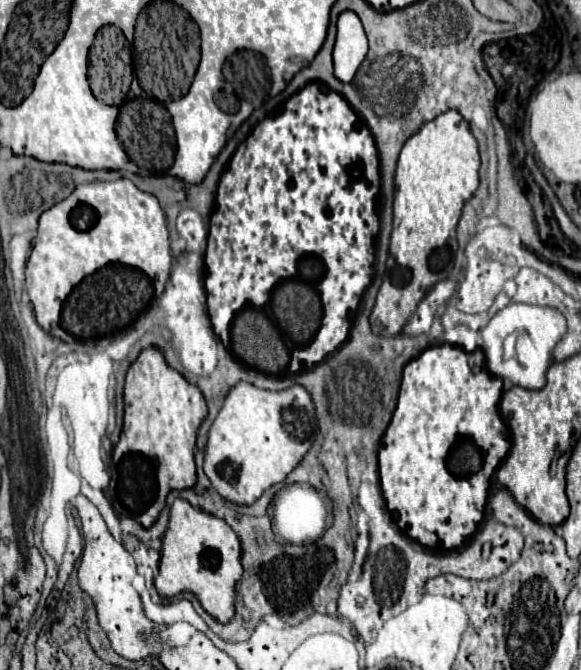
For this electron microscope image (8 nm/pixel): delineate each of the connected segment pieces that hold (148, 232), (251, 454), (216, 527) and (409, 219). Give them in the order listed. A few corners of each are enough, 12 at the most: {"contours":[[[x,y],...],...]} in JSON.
{"contours":[[[126,178],[80,184],[40,216],[26,262],[38,324],[78,280],[142,268],[160,298],[166,216]],[[238,382],[208,432],[204,474],[254,504],[310,450],[304,386]],[[176,498],[160,596],[192,592],[234,616],[240,540],[224,520]],[[448,110],[398,160],[372,330],[448,278],[478,142]]]}

